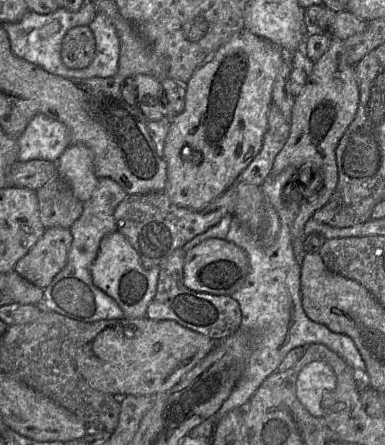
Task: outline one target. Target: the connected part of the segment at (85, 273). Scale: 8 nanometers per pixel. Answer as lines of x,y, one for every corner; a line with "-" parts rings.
98,178
96,190
89,200
83,202
82,214
69,228
72,234
72,244
66,265
50,284
43,288
42,310
57,312
63,316
88,323
124,317
117,302
94,285
91,265
97,256
102,238
118,230
114,211
127,195
124,189
113,179

